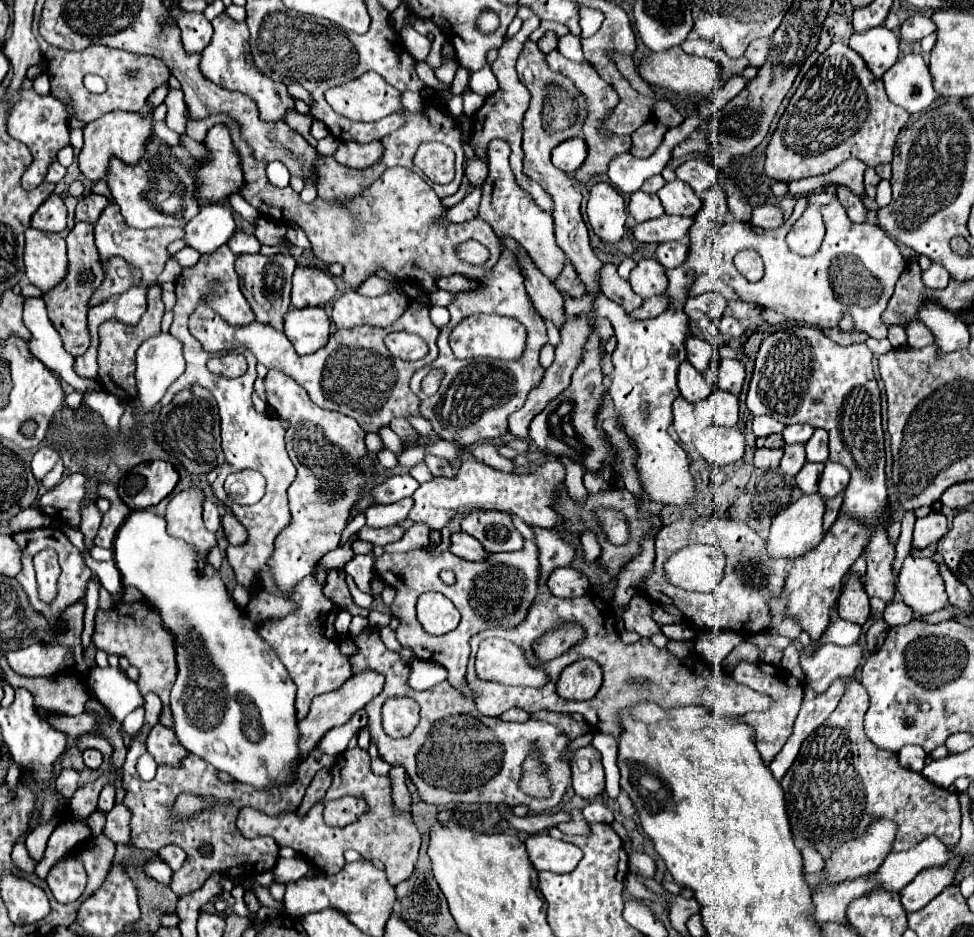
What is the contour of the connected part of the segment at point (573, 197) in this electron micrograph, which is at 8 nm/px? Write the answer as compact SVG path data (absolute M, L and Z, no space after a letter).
M533 41L525 43L525 47L519 55L519 61L517 61L517 73L519 73L521 83L531 93L529 109L523 119L523 151L525 151L525 169L523 171L525 171L525 175L529 175L537 183L541 183L541 187L545 187L545 191L553 197L553 203L555 203L553 221L555 221L557 245L565 251L569 261L575 265L581 281L587 285L587 291L599 293L597 273L601 269L601 261L595 257L595 253L589 245L589 233L581 219L579 205L581 205L583 195L577 189L577 181L551 163L551 151L559 143L571 139L573 129L579 125L581 107L577 101L577 89L567 77L553 71L545 63L545 55L539 51L537 43L533 43Z

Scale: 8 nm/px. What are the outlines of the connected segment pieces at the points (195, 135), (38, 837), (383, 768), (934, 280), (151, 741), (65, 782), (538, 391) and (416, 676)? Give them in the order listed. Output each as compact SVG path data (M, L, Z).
M187 111L185 117L187 117L187 129L185 129L185 133L187 133L191 139L195 139L195 141L205 139L205 131L209 131L209 127L215 125L215 121L211 121L211 115L205 117L205 119L191 119L191 117L189 117L189 111Z
M51 819L51 821L47 821L47 823L37 825L37 827L27 835L25 843L27 843L27 849L29 849L29 853L31 853L31 857L33 857L35 861L41 861L41 859L43 859L43 853L45 853L45 847L47 847L47 839L49 839L49 835L55 831L57 825L59 825L59 819Z
M371 743L367 751L369 751L369 755L371 755L371 769L373 769L377 775L385 775L385 773L389 773L391 765L379 757L379 751L377 751L377 743Z
M931 263L931 267L922 272L921 279L926 287L932 290L940 290L941 287L945 287L949 283L949 273L941 265Z
M160 723L150 730L145 745L147 753L157 761L157 765L177 765L187 753L185 747L177 743L177 735L173 735L173 729L167 729Z
M63 769L55 779L55 787L63 797L73 797L73 793L77 791L77 781L79 773L75 769Z
M579 315L575 317L573 321L567 321L565 323L565 329L561 329L561 345L555 349L555 363L545 371L545 379L541 381L541 387L535 387L531 393L529 393L529 399L525 401L525 405L515 411L511 417L509 417L509 431L519 437L519 439L527 439L529 435L529 425L533 421L535 415L539 415L555 397L559 397L571 383L571 375L577 367L577 363L581 361L581 353L583 353L583 347L587 343L591 335L591 319L587 315Z
M413 659L411 661L411 673L409 673L409 687L423 691L429 689L441 681L447 679L447 669L443 669L437 663L431 661L421 661L421 659Z

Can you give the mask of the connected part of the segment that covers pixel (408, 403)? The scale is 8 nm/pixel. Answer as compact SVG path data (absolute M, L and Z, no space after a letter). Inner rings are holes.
M411 301L403 317L397 319L397 323L393 323L391 327L381 329L363 325L353 329L337 329L329 337L329 343L311 355L297 355L289 339L285 339L281 331L273 331L273 327L269 325L251 321L249 325L235 327L205 305L197 307L197 311L191 315L189 329L195 335L195 339L205 347L205 351L211 353L223 349L231 351L239 345L247 347L257 357L257 361L263 363L267 369L279 369L285 371L289 377L293 377L309 393L313 403L317 403L323 409L341 411L353 417L367 433L379 433L381 427L389 427L389 421L393 417L407 417L407 415L421 417L419 397L411 393L409 381L417 369L431 363L439 353L437 349L439 329L429 319L429 307L417 301ZM393 331L407 331L421 335L431 347L429 355L421 361L403 361L393 357L383 343L383 339Z

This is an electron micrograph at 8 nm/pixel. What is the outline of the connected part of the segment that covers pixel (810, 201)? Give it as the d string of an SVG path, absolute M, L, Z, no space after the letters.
M819 191L807 197L807 207L803 215L797 219L797 223L787 235L787 243L791 251L795 251L797 255L813 255L819 249L825 235L825 225L819 207L829 203L833 197L837 195L831 191Z

